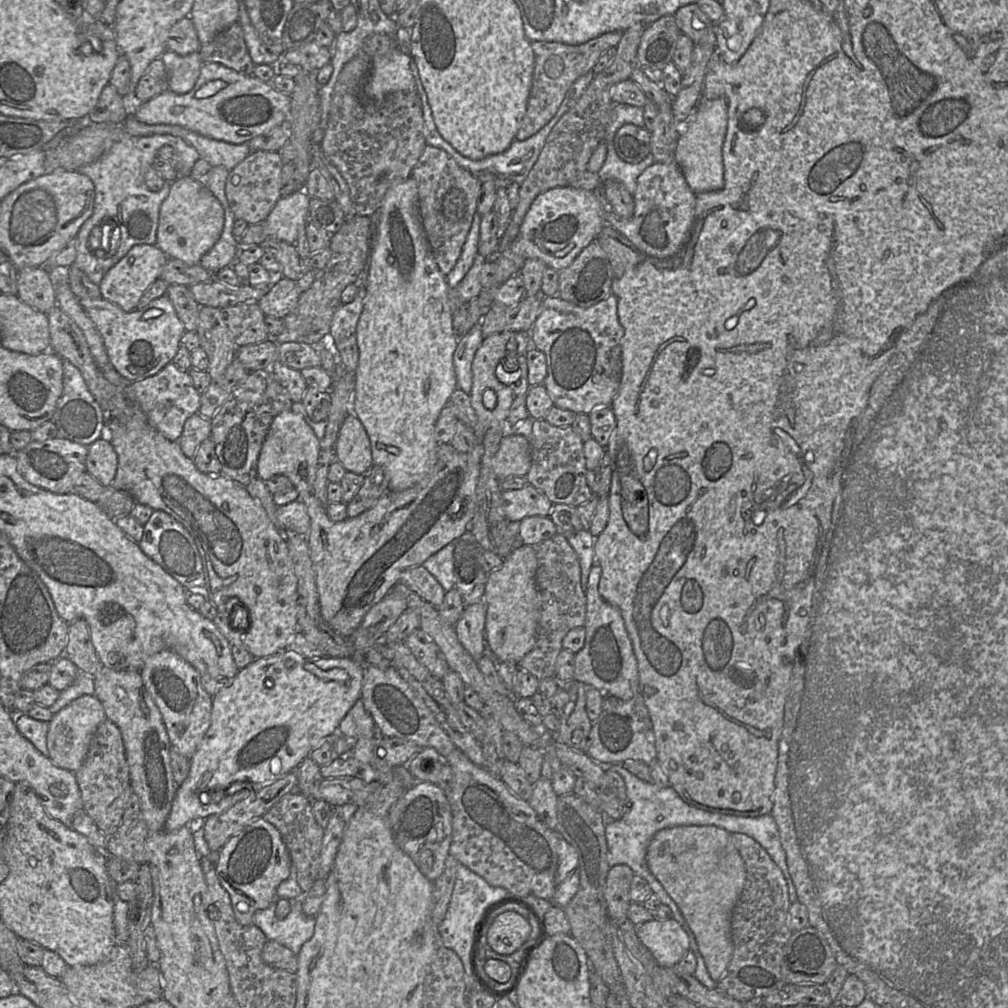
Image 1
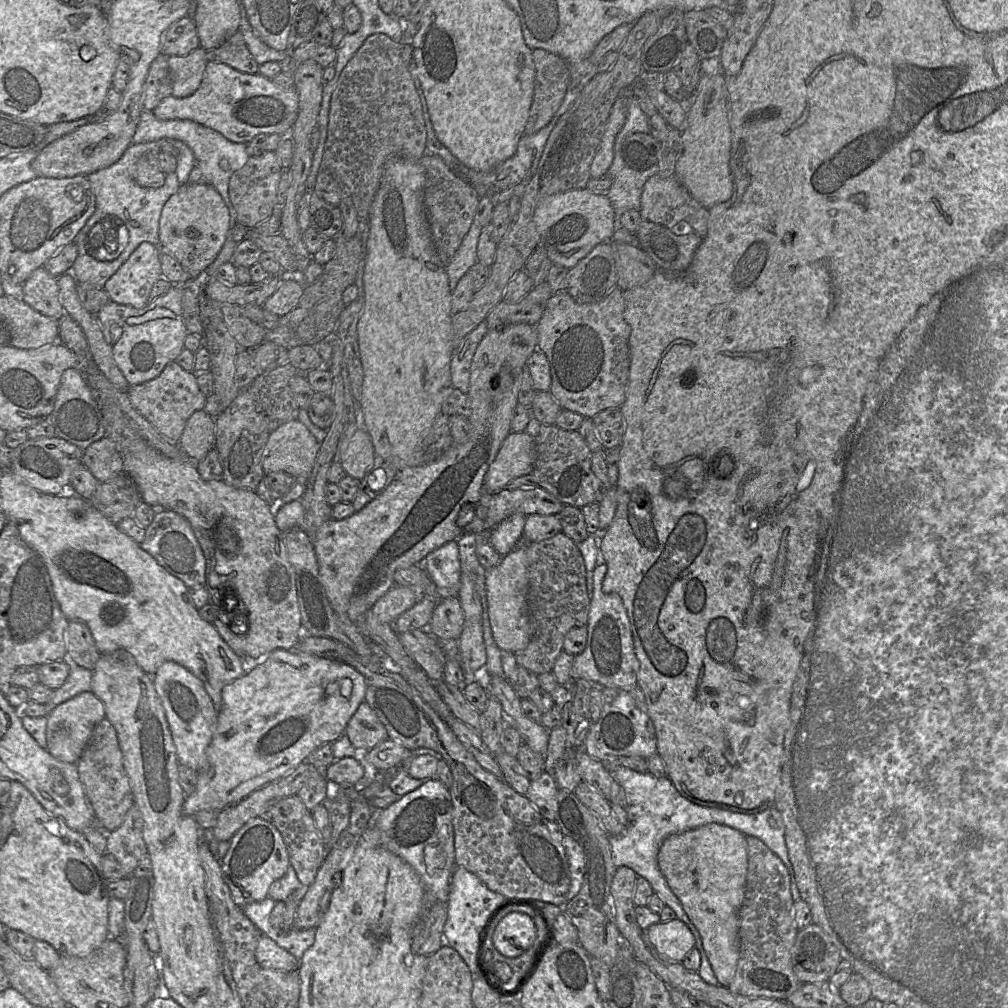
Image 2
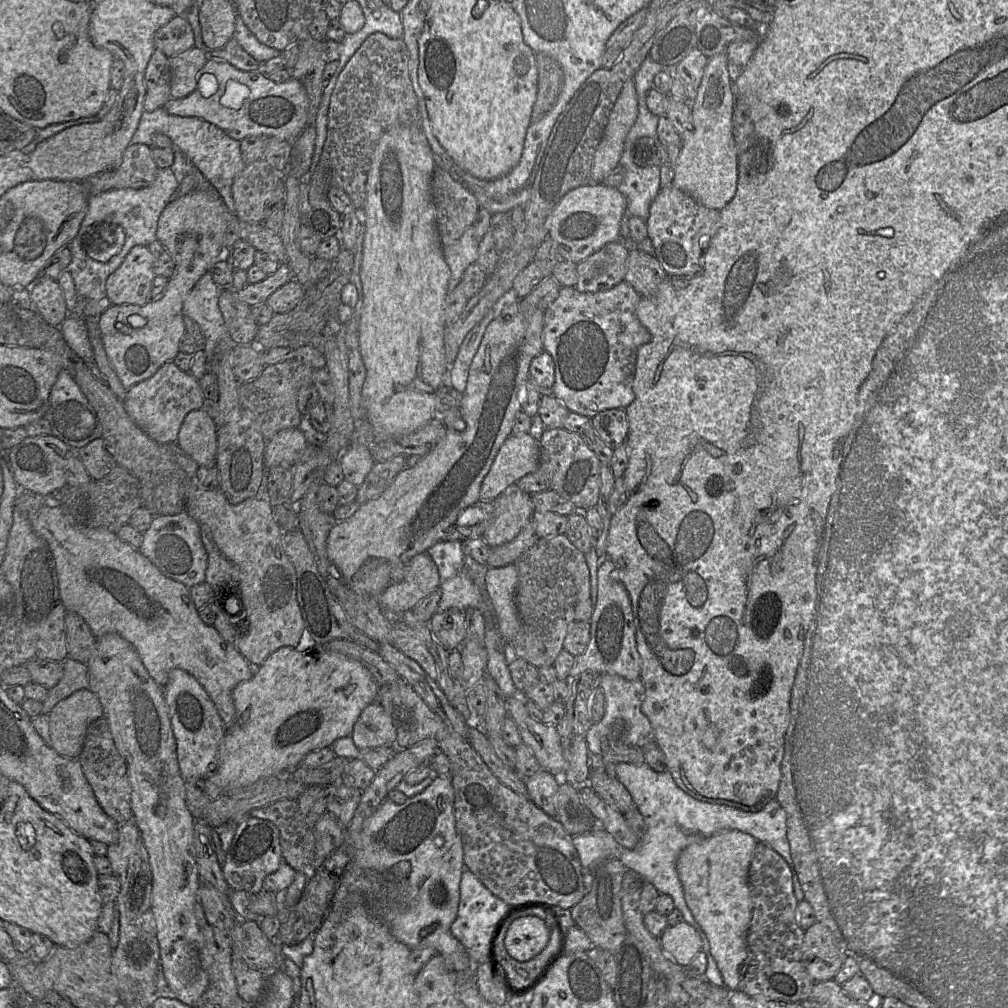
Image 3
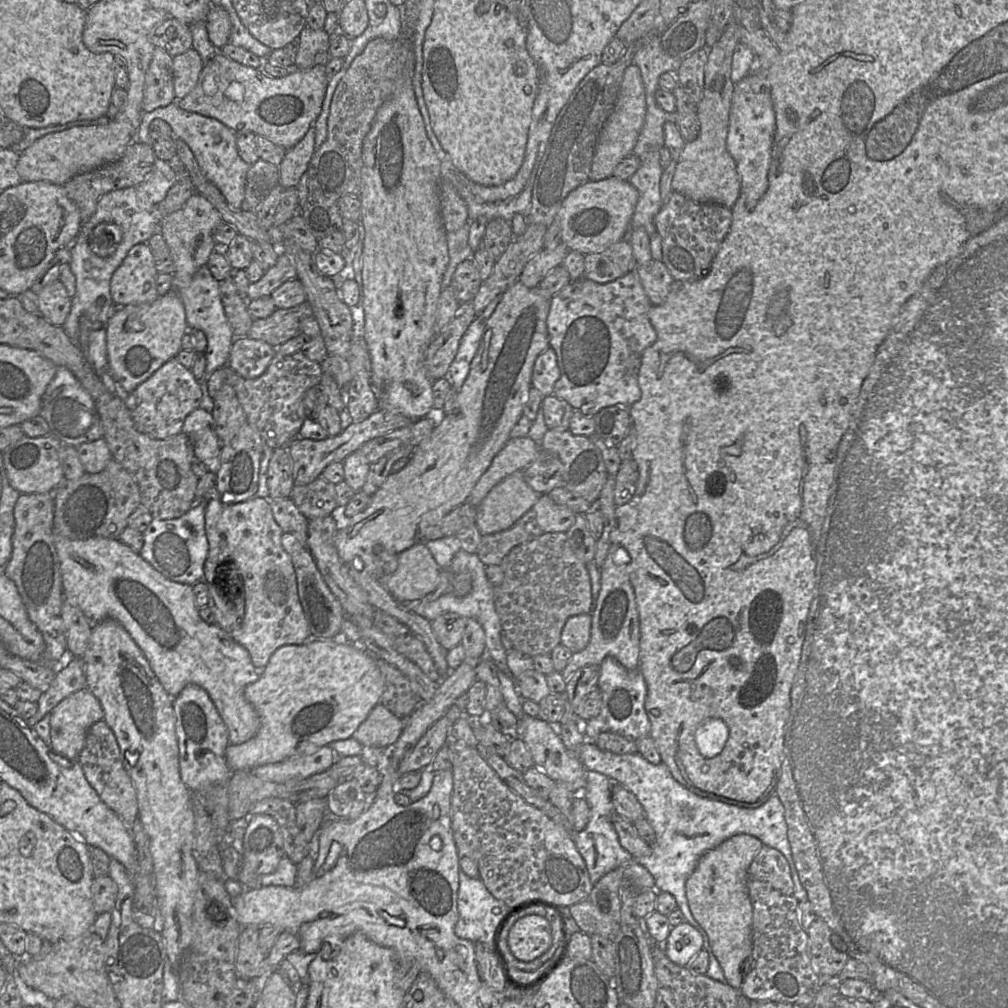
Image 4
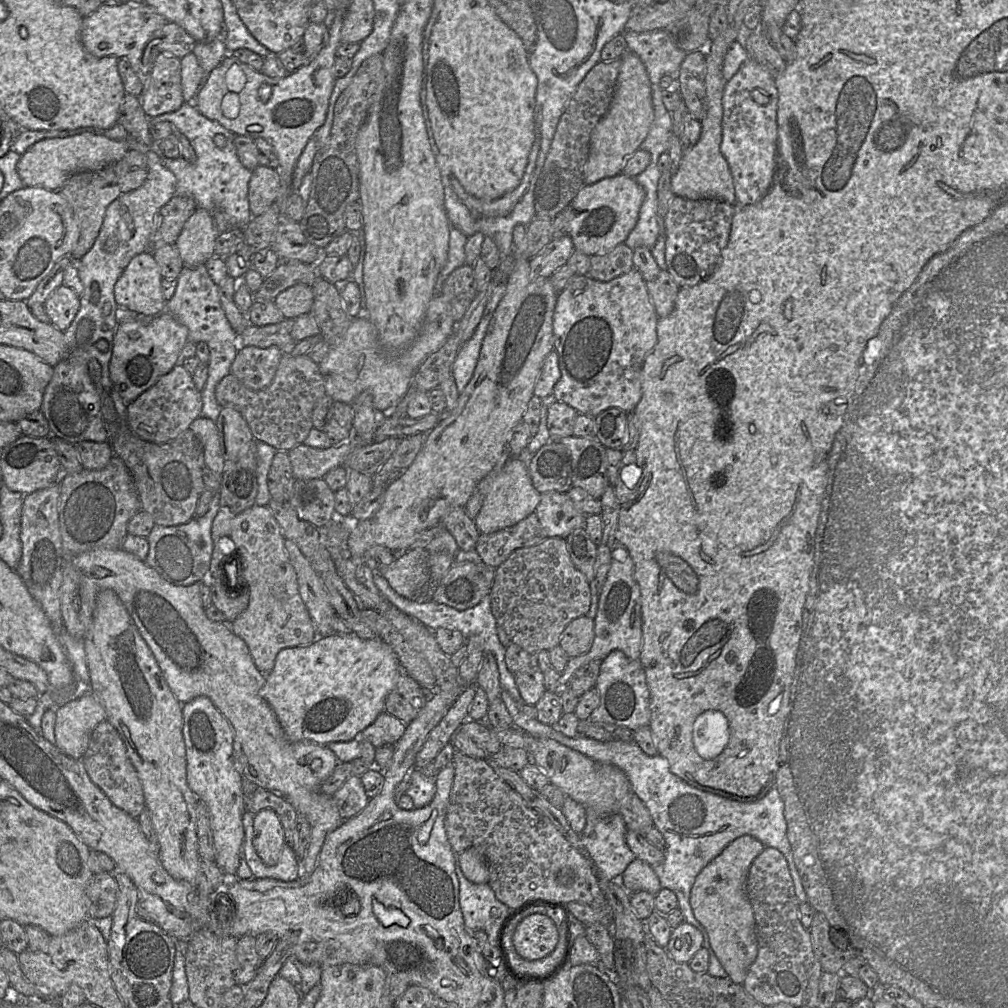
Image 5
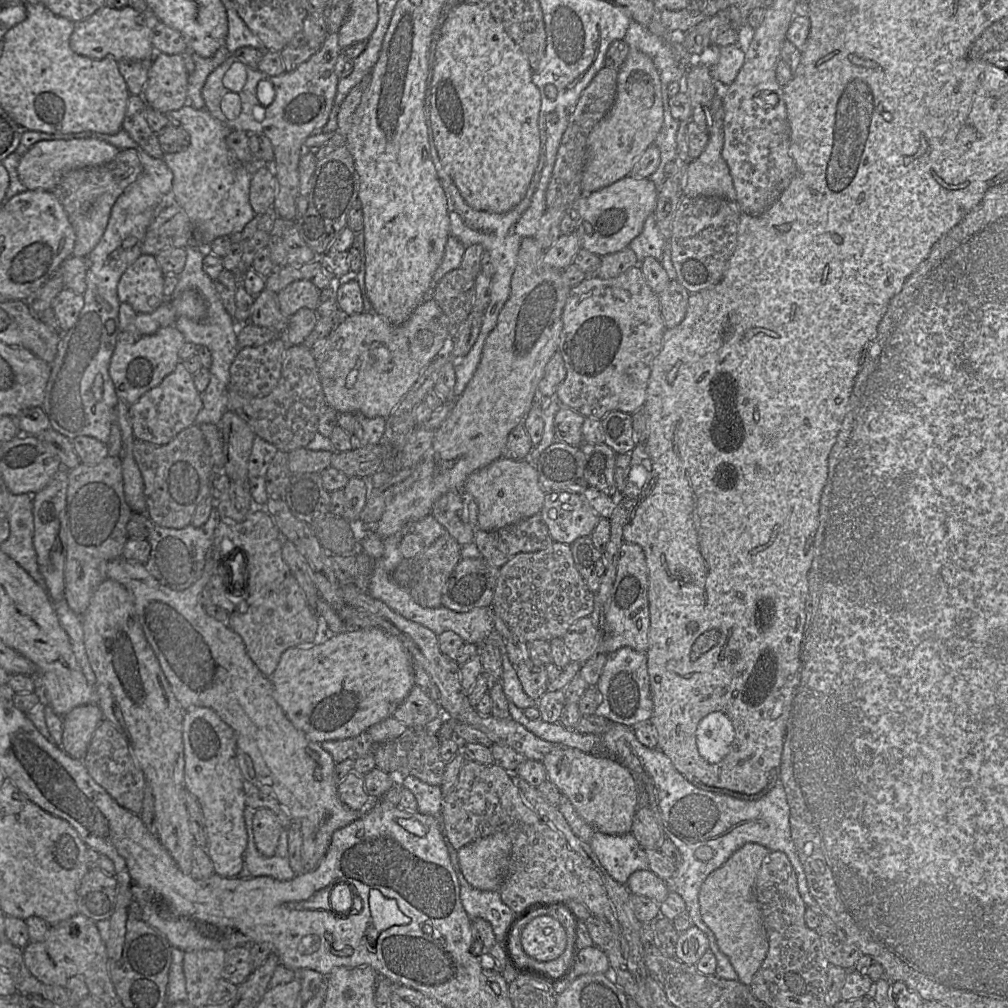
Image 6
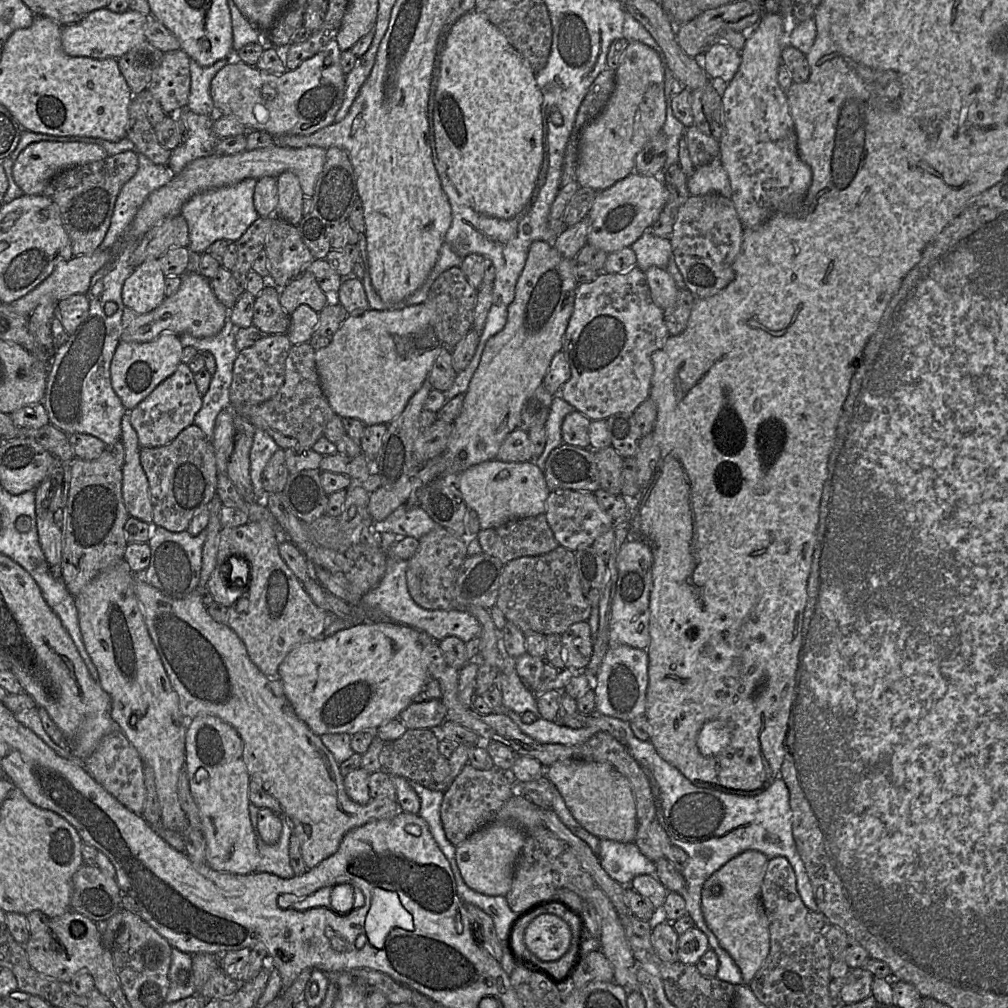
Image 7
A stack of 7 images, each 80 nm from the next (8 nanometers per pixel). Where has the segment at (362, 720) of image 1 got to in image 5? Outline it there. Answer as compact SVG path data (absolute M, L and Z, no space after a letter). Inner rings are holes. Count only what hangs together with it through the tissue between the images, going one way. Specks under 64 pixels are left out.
M383 711L361 733L360 738L368 740L374 747L393 746L403 735L406 724L399 718Z

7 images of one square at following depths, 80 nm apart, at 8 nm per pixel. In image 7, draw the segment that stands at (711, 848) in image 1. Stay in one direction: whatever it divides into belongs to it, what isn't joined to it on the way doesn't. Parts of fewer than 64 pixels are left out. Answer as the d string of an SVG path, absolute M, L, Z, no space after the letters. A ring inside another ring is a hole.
M747 850L735 856L715 871L703 884L701 891L701 910L708 928L718 939L720 946L726 950L739 967L744 985L749 985L760 969L770 951L770 934L768 918L761 900L761 885L765 876L768 858L757 850ZM715 885L721 887L718 895L712 893Z

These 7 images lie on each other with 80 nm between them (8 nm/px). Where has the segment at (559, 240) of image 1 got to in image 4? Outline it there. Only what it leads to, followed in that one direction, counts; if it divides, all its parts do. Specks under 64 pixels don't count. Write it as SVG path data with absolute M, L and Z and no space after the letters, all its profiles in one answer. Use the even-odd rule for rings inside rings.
M615 176L600 181L587 181L578 186L564 199L554 220L560 225L562 242L570 251L587 255L622 240L638 198L639 192L635 186Z

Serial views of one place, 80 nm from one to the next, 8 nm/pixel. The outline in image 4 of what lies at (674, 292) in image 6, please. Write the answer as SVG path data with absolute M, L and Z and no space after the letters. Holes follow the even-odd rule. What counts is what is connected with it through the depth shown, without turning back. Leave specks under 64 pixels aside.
M652 259L644 265L634 264L633 269L639 276L643 289L652 305L662 305L674 281L666 265Z

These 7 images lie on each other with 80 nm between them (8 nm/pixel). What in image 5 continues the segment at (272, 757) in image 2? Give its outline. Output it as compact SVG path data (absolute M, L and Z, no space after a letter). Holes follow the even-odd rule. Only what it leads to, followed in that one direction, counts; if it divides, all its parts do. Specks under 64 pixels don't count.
M350 632L345 635L329 634L323 637L317 635L315 641L307 646L288 647L278 652L273 669L266 675L266 682L260 690L260 695L275 712L277 719L289 741L297 742L307 740L320 745L327 745L330 742L336 741L349 741L354 738L360 741L360 733L369 726L379 714L386 711L385 699L394 689L400 672L401 666L397 655L380 637L362 639L354 632Z

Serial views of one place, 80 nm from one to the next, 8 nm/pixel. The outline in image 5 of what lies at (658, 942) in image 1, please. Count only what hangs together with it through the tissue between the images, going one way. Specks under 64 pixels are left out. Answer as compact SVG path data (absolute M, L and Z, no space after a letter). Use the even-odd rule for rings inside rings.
M683 922L672 930L666 952L674 961L688 964L702 947L702 933L693 925Z

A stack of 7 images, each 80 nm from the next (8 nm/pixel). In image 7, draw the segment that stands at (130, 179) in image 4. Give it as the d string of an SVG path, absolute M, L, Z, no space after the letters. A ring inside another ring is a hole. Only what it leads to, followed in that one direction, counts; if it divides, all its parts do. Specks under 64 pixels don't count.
M133 151L63 169L46 185L43 193L57 206L61 222L70 238L72 255L90 254L105 238L113 215L115 202L123 185L138 170L138 157Z

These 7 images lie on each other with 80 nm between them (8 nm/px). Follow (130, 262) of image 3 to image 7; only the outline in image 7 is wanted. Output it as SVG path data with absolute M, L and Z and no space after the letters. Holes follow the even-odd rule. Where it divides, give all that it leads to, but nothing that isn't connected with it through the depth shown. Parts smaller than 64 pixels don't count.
M149 259L137 266L122 287L125 307L139 314L157 308L166 298L165 276L158 259Z

